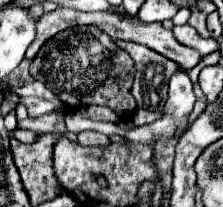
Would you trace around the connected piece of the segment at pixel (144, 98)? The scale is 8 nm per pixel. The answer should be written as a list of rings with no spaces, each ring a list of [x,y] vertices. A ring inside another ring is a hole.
[[[115,40],[115,44],[117,44],[121,50],[125,50],[125,52],[133,58],[135,70],[137,70],[137,72],[135,72],[135,82],[133,82],[133,98],[135,98],[135,102],[137,102],[137,112],[135,112],[135,116],[133,116],[135,126],[143,126],[143,124],[151,124],[151,122],[159,120],[159,118],[163,116],[163,105],[168,95],[167,78],[171,78],[171,74],[173,74],[175,70],[179,70],[177,64],[171,62],[169,58],[157,54],[155,50],[151,50],[151,48],[143,46],[143,44],[137,44],[137,42]],[[161,78],[165,78],[162,84]],[[157,102],[160,102],[158,106]]]

